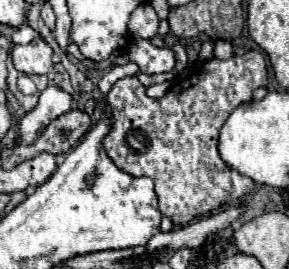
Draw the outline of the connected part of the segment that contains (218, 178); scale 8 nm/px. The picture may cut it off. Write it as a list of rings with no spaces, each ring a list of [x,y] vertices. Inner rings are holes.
[[[249,50],[241,56],[231,56],[227,60],[211,58],[203,64],[207,66],[201,66],[199,70],[189,72],[183,78],[177,78],[171,84],[169,92],[159,100],[151,100],[145,94],[145,88],[137,80],[137,76],[117,80],[111,92],[107,94],[107,102],[111,106],[111,116],[113,116],[111,130],[103,138],[103,148],[107,156],[115,162],[119,170],[131,176],[153,178],[157,200],[159,200],[159,210],[163,216],[171,218],[173,224],[177,226],[185,226],[193,222],[195,218],[201,218],[227,204],[233,204],[239,198],[243,198],[243,194],[249,194],[255,188],[255,182],[251,178],[235,172],[221,160],[217,142],[219,142],[219,128],[225,124],[227,116],[239,104],[249,102],[255,88],[267,86],[265,58],[259,50]]]

